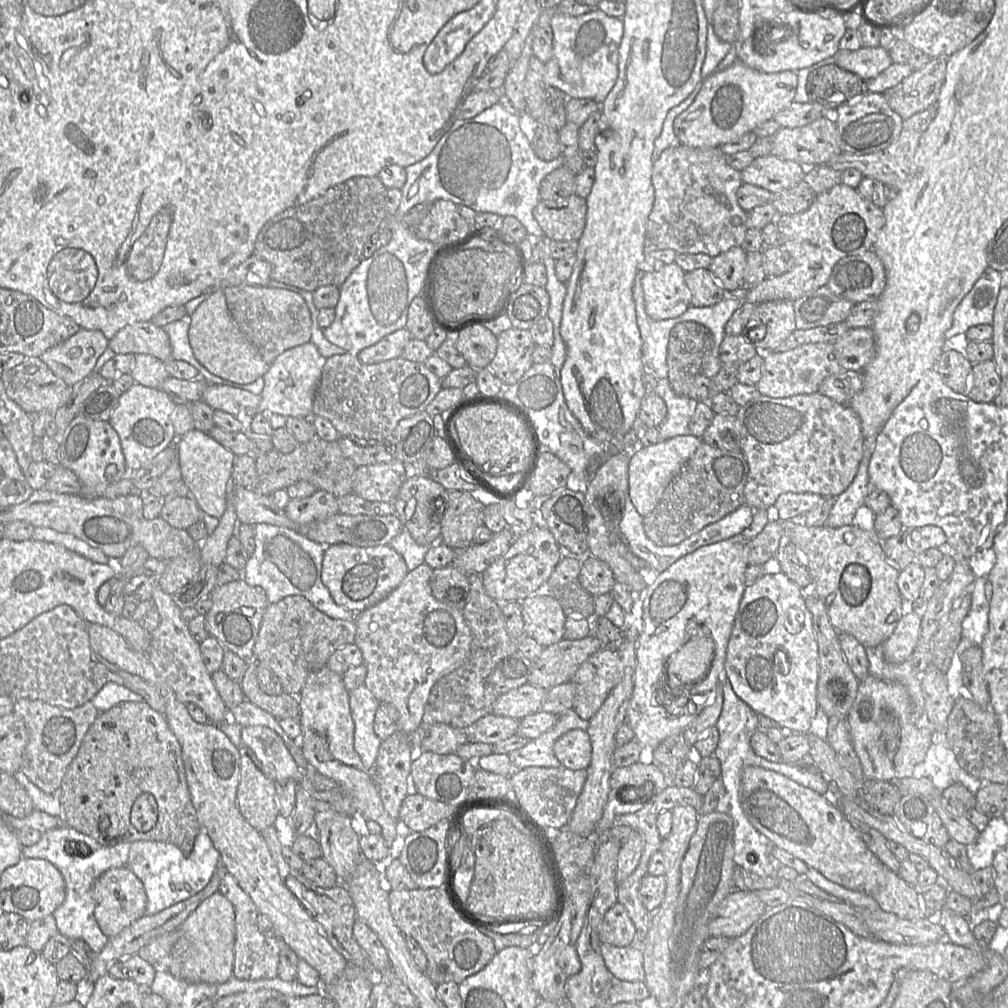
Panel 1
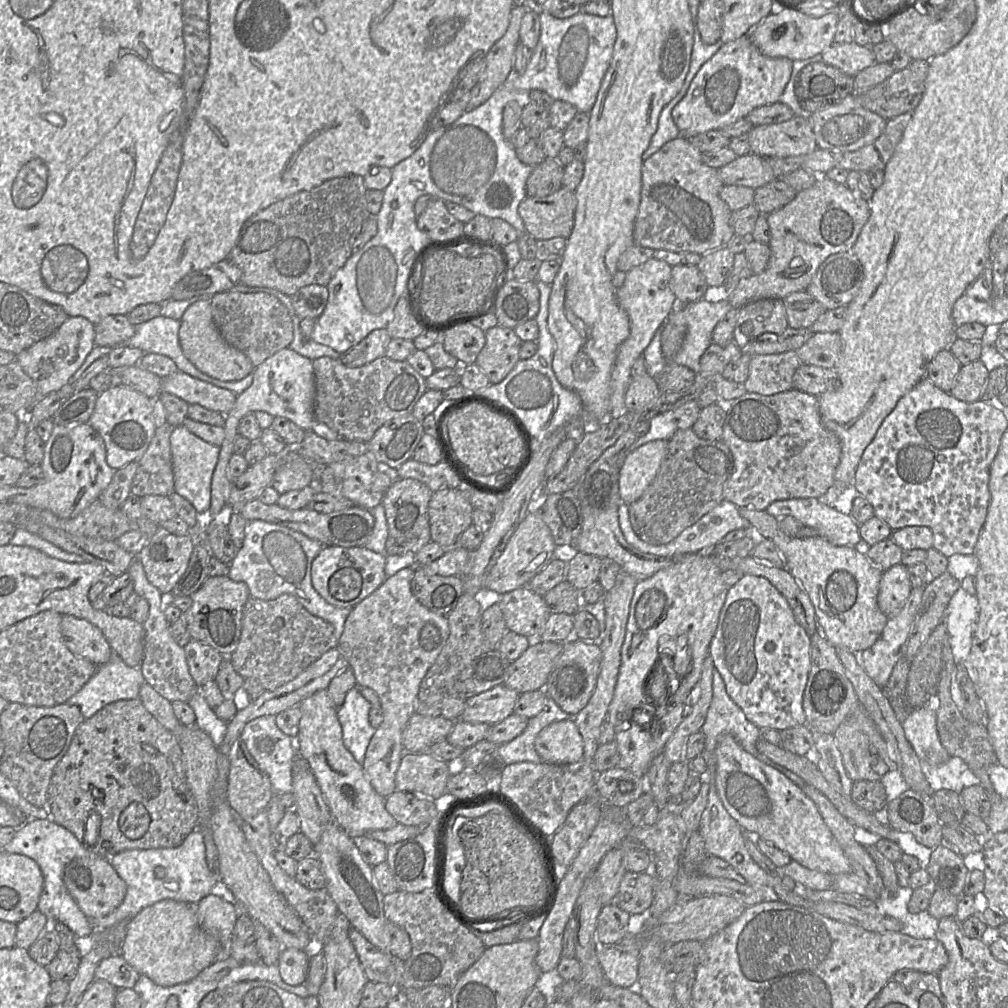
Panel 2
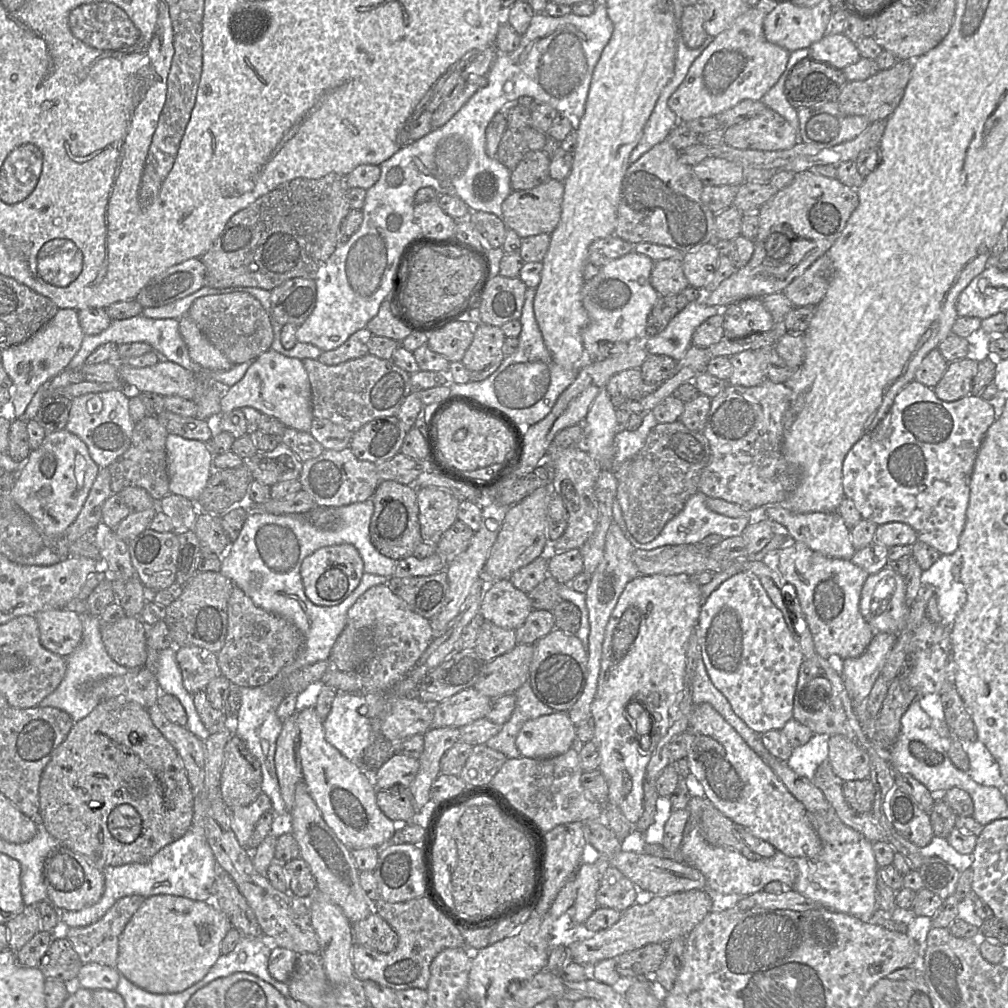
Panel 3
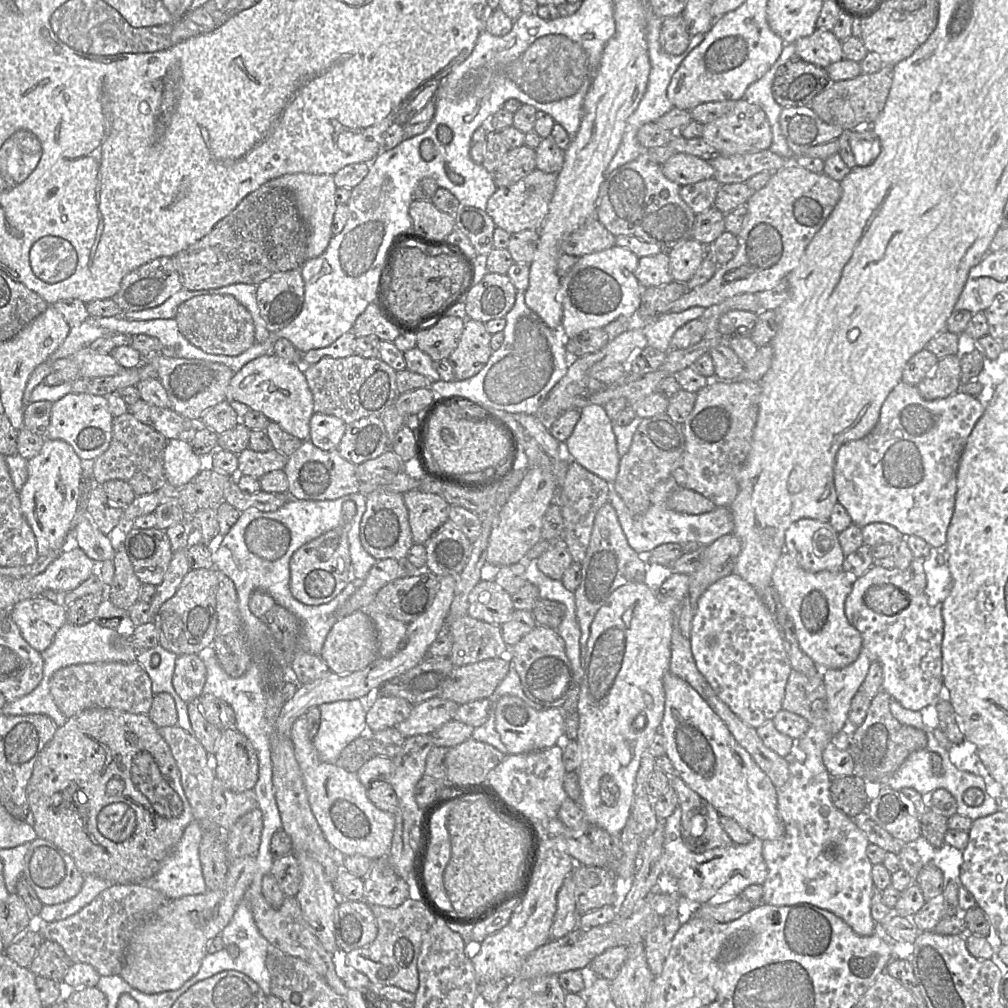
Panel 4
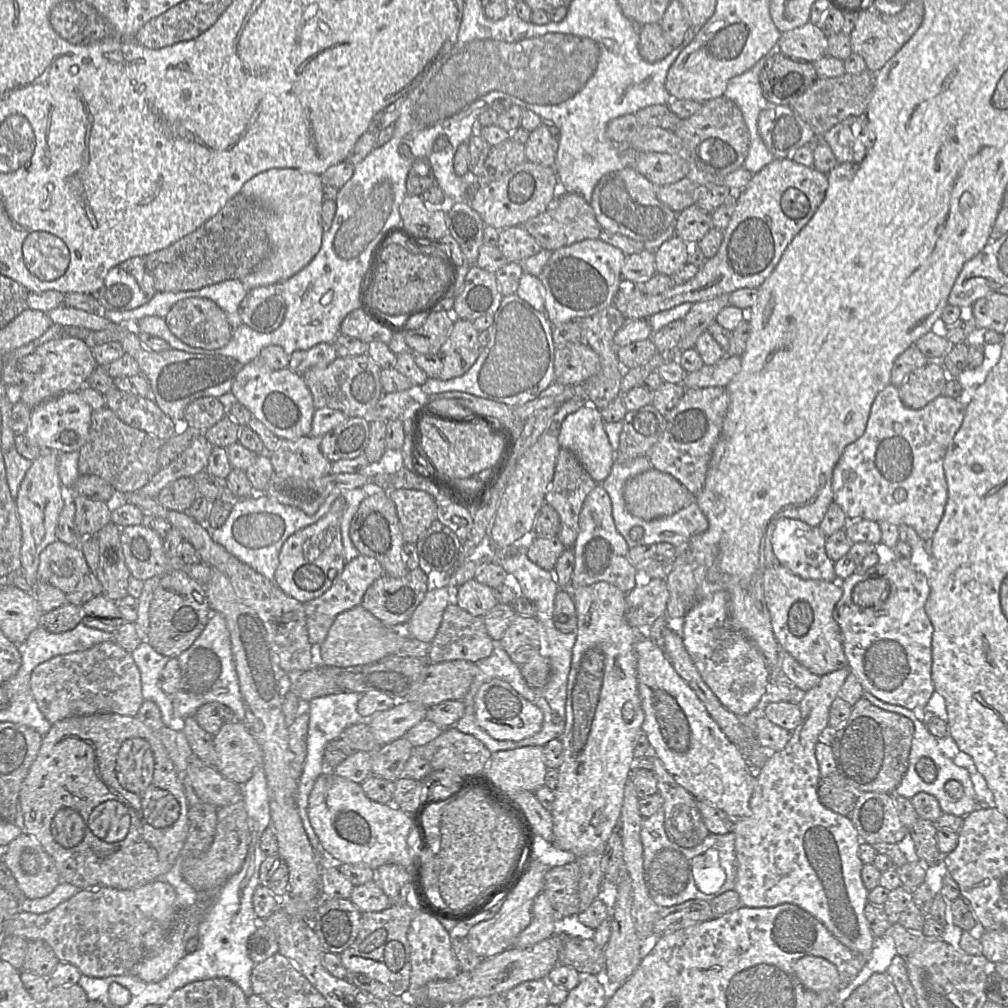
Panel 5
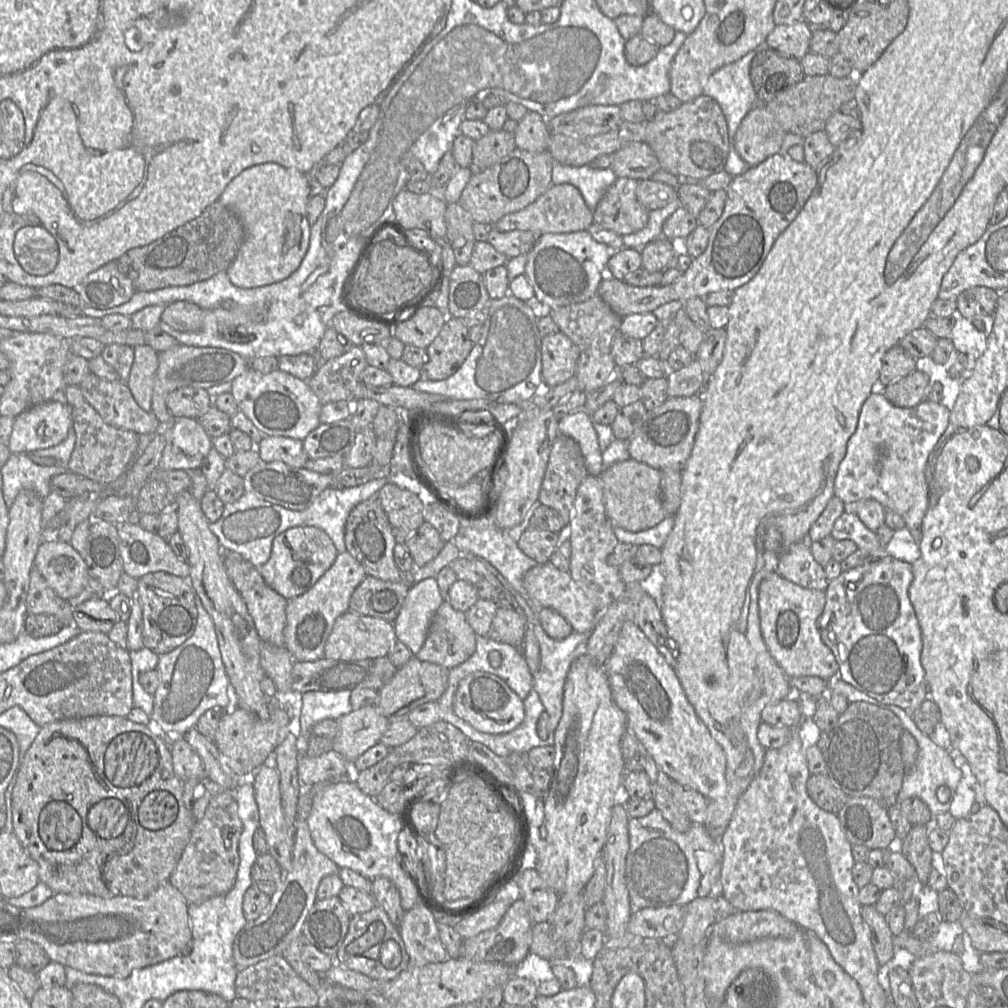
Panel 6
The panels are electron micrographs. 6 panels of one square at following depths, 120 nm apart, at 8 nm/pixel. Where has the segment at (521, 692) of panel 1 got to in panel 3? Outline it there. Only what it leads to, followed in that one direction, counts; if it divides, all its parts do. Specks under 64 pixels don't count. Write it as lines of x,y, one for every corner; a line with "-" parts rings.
470,688
432,706
432,728
459,728
481,718
490,710
491,698

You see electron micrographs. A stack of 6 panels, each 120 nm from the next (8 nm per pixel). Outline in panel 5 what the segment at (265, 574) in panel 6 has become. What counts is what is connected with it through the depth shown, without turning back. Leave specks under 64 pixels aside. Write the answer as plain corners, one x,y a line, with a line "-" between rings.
336,498
324,517
295,532
284,542
274,582
286,595
304,604
323,595
341,575
346,561
340,522
346,508
345,498

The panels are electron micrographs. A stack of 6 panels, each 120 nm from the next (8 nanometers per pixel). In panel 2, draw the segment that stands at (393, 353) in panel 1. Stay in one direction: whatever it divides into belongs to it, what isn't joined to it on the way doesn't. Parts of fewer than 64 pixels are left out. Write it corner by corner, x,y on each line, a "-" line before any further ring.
385,328
373,330
358,344
340,353
339,359
348,367
367,364
378,357
385,356
386,347
391,339

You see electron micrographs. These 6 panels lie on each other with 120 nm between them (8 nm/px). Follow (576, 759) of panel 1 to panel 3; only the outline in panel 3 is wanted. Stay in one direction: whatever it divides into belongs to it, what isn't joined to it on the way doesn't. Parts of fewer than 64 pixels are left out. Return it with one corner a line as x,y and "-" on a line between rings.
564,712
528,720
515,743
523,757
533,759
555,757
578,746
575,725

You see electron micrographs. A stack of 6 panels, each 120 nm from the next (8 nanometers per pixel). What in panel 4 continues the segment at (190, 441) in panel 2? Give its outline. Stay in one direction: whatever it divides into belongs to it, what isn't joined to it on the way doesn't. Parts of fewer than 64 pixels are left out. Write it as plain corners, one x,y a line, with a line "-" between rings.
170,439
164,452
167,482
175,489
187,485
204,467
206,459
196,454
188,441

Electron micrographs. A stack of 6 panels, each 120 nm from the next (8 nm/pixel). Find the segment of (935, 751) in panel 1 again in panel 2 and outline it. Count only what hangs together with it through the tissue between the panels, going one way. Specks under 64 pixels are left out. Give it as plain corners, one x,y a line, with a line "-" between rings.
950,756
946,762
937,766
932,766
925,761
920,763
922,772
933,793
941,789
959,793
966,787
980,785
980,779
958,757

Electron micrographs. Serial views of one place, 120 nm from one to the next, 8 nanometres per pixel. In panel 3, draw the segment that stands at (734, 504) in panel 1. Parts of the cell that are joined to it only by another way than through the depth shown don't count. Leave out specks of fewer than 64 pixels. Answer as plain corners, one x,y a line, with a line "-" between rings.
680,421
658,423
649,431
644,446
631,459
630,467
623,479
618,481
616,489
616,499
620,503
627,528
639,543
653,541
666,523
683,509
687,499
698,492
701,474
711,460
712,451
707,438

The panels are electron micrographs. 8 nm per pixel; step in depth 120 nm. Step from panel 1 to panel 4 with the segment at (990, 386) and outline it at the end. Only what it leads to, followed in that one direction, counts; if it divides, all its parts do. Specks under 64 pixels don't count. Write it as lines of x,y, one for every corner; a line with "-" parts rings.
958,356
939,359
934,369
916,387
925,400
946,398
958,391
961,368

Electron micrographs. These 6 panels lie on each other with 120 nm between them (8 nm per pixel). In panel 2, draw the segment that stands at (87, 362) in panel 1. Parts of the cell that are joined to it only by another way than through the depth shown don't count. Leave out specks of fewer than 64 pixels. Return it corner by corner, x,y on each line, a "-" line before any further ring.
69,316
49,337
38,341
16,355
16,360
24,372
34,381
37,388
37,401
59,390
80,368
95,346
94,324
82,316

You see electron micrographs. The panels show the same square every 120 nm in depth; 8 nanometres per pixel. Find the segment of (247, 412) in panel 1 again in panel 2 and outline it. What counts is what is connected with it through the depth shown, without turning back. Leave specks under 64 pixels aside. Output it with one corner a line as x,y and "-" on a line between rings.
177,371
162,378
162,392
175,395
189,404
199,404
209,410
228,414
235,406
237,394
211,383

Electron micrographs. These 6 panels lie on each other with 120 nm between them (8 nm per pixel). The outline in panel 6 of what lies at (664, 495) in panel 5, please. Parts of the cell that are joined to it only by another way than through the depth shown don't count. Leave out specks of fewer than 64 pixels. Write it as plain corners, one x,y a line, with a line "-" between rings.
628,459
606,467
599,476
603,488
606,515
612,528
619,526
629,532
652,528
669,516
661,500
662,473
643,462

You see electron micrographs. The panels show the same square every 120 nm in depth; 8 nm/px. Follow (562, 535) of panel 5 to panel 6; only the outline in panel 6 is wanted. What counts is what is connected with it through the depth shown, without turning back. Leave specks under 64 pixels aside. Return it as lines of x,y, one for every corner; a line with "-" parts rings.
558,433
550,451
538,502
557,511
567,526
572,518
577,489
587,475
589,473
578,443
572,437

